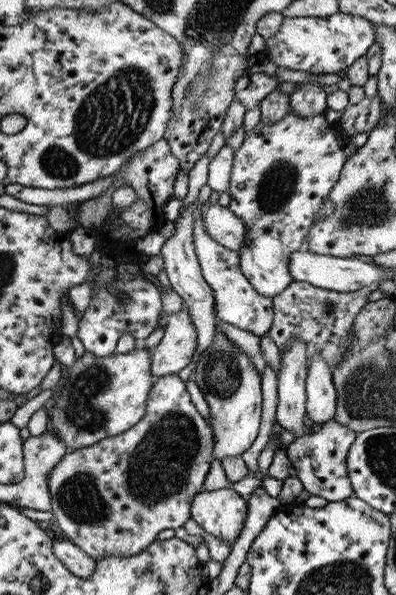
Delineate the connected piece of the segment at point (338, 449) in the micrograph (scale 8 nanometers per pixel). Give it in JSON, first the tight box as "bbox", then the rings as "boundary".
{"bbox":[284,418,356,502],"boundary":[[[333,418],[318,424],[312,423],[284,448],[292,469],[296,470],[295,473],[290,473],[290,477],[298,479],[303,490],[312,496],[319,496],[328,502],[348,499],[352,495],[352,486],[346,472],[346,455],[356,435],[353,430],[338,424]]]}

